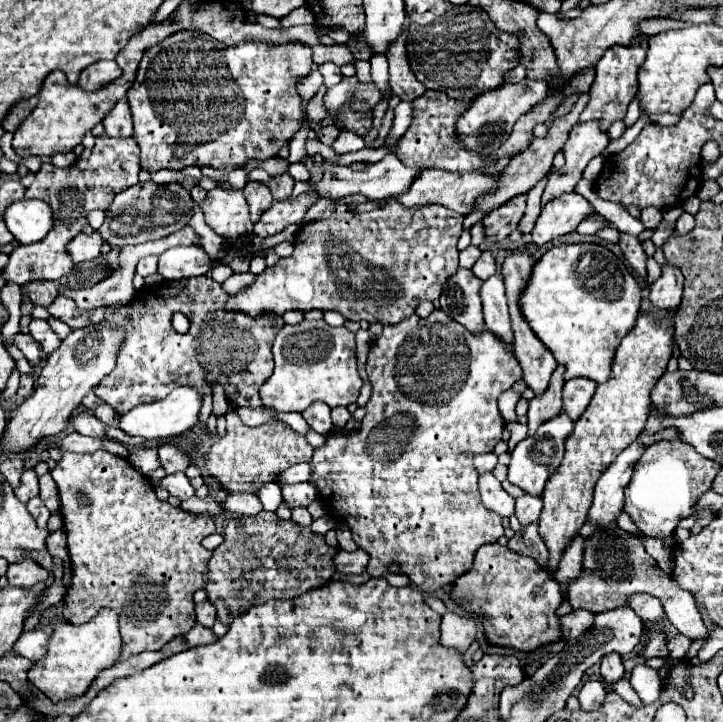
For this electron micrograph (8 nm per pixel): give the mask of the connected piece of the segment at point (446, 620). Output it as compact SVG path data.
M445 613L441 621L441 639L439 643L449 649L465 653L475 641L475 621L471 617L459 617L455 613Z

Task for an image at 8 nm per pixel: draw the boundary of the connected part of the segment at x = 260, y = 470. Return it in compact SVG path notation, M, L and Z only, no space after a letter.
M235 411L225 415L227 435L217 439L205 459L207 473L215 477L227 493L253 493L257 495L261 485L277 481L281 471L295 463L305 463L313 455L313 447L305 435L293 431L285 423L263 423L259 427L245 427Z

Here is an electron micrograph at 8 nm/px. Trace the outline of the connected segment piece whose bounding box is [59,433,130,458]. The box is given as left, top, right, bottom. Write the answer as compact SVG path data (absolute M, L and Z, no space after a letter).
M71 433L71 435L63 437L59 441L59 445L67 451L73 451L73 453L93 453L97 449L105 449L105 451L111 451L111 453L122 458L128 458L130 454L129 450L117 441L99 441L99 439L83 437L79 433Z

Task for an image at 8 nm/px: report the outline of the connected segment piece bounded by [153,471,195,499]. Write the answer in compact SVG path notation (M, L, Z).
M181 471L173 473L173 475L167 475L159 483L153 483L153 487L163 487L163 489L167 489L171 495L175 495L179 499L189 499L189 497L195 495L193 485L189 483L189 479L185 477L185 473L181 473Z

